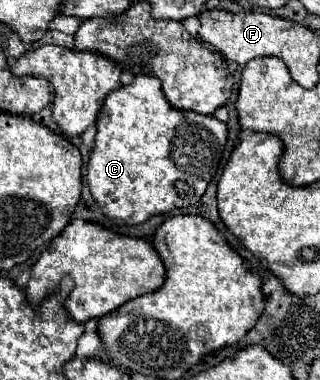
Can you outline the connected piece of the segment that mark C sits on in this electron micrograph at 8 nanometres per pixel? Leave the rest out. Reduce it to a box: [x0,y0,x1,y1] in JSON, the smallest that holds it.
[87,74,225,224]

